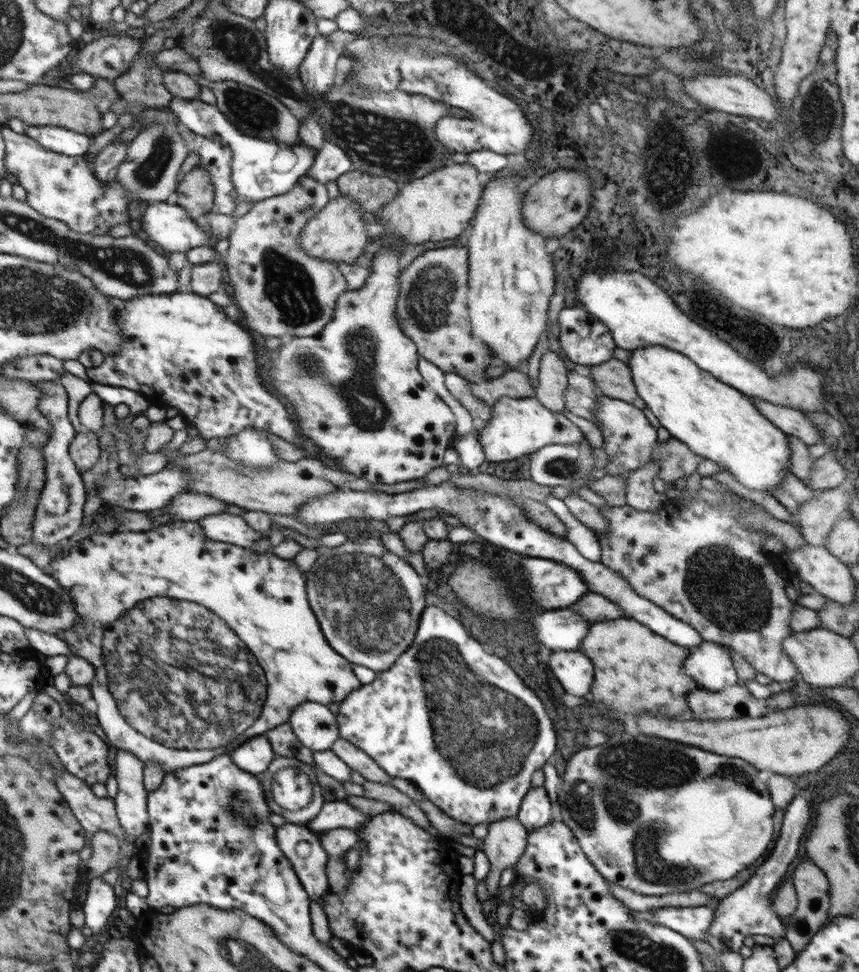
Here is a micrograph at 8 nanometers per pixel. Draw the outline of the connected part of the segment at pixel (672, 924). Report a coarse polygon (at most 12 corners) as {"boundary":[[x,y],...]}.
{"boundary":[[711,906],[653,909],[663,924],[689,940],[706,939]]}

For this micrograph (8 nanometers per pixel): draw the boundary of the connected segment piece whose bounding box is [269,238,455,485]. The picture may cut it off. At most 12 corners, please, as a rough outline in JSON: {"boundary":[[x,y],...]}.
{"boundary":[[397,239],[271,359],[299,432],[372,484],[453,440],[395,316]]}

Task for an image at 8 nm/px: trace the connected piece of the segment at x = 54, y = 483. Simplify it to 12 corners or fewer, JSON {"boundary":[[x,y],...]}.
{"boundary":[[58,381],[35,384],[51,420],[46,488],[32,542],[77,539],[88,494],[70,454],[76,430]]}

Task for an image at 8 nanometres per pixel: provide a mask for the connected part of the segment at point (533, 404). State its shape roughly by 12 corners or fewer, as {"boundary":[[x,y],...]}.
{"boundary":[[502,396],[475,434],[499,463],[583,434],[535,397]]}

